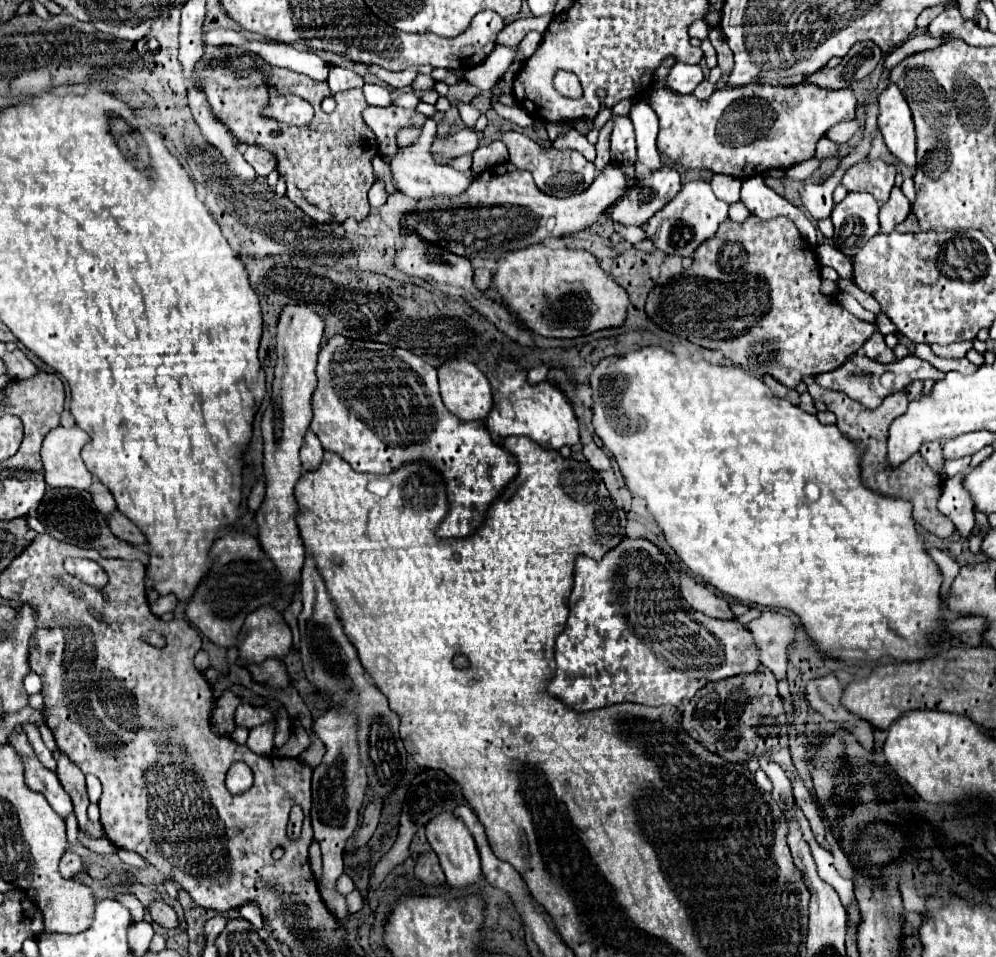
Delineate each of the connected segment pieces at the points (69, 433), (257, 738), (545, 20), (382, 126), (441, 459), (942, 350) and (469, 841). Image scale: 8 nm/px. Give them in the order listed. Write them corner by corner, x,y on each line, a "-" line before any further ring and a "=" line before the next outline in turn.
78,426
54,428
42,444
44,480
50,488
76,488
88,490
92,474
82,462
80,450
90,442
90,436
=
270,722
262,724
260,728
250,730
248,748
250,748
254,754
260,754
260,756
272,754
272,750
274,750
274,730
272,730
272,724
270,724
=
553,16
518,18
518,20
506,24
506,28
498,34
496,44
518,46
522,42
522,38
530,31
537,31
543,34
552,18
=
386,106
378,110
366,110
364,120
370,126
370,130
376,134
380,142
380,156
390,162
398,150
396,144
396,134
402,128
422,128
426,116
418,114
408,108
400,106
=
334,336
320,350
316,376
318,386
312,396
314,418
310,430
318,436
324,450
344,456
356,472
390,474
398,470
398,466
410,464
410,460
426,460
426,464
434,464
434,468
442,472
448,492
448,514
438,526
438,536
442,538
466,538
470,532
476,532
478,524
482,524
482,516
486,516
486,508
490,508
508,482
518,476
514,456
492,440
482,422
462,422
448,412
440,398
436,368
414,356
410,350
394,350
388,344
=
956,342
956,344
950,344
950,346
932,344
930,348
936,356
942,356
942,358
964,358
966,352
972,348
972,342
=
444,812
442,816
430,820
426,824
426,838
428,838
432,850
438,854
440,866
452,888
464,890
468,886
474,886
480,880
482,870
480,870
478,848
474,844
474,838
470,836
470,830
466,828
466,824
462,824
462,820
458,820
458,816
454,816
452,812

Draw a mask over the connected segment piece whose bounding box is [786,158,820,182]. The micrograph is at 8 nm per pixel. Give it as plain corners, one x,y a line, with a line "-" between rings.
810,158
810,160
806,160
804,164
798,164
798,166
788,168
788,170
786,170
786,176
788,176
790,180
802,182
802,180
806,180
808,176
812,176
818,168
820,168
820,160
818,160
818,158

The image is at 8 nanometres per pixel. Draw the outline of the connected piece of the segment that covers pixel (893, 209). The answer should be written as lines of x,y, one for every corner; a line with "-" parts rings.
894,188
890,200
880,208
880,232
888,234
896,228
896,224
904,222
906,216
912,212
908,198
902,194
900,188

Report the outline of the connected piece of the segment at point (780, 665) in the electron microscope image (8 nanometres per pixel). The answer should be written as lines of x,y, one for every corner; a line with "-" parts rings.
764,610
756,620
748,624
748,630
752,632
760,662
774,672
774,676
780,680
786,676
786,648
794,638
794,624
788,616

